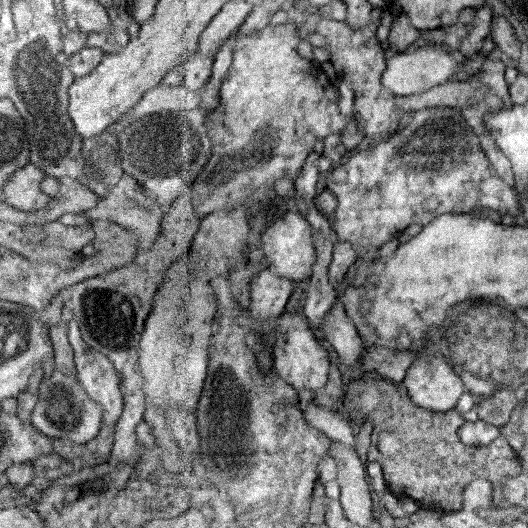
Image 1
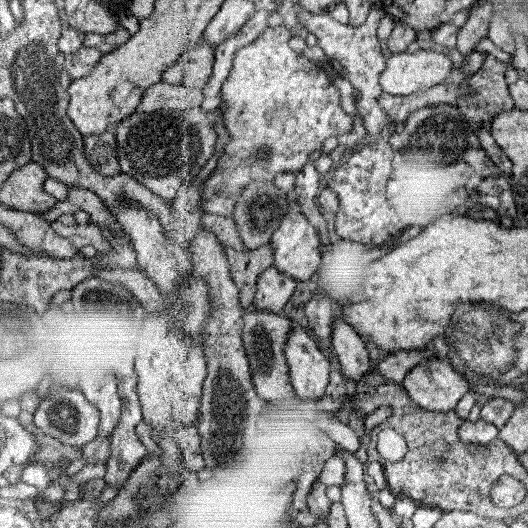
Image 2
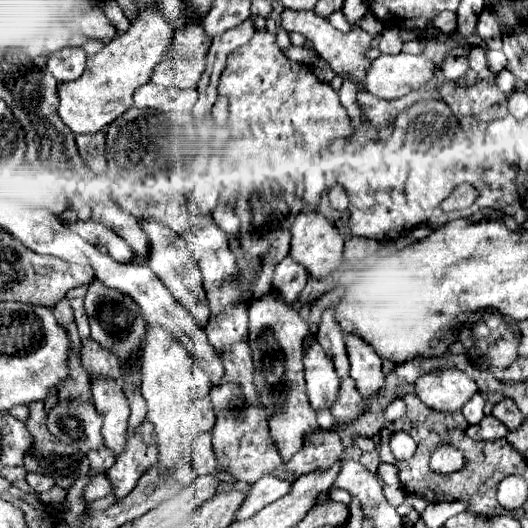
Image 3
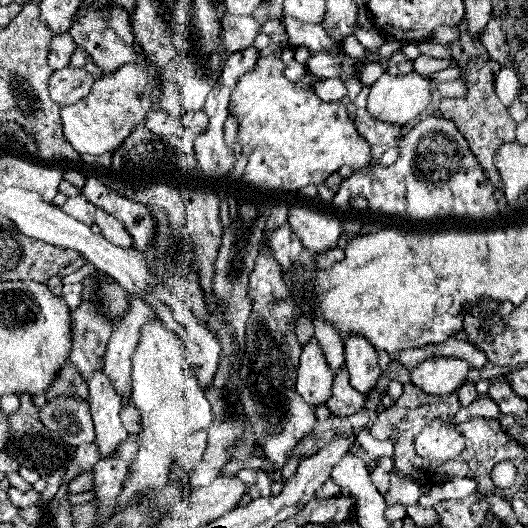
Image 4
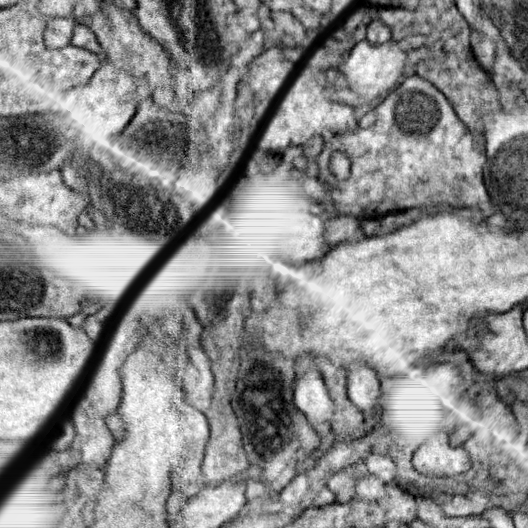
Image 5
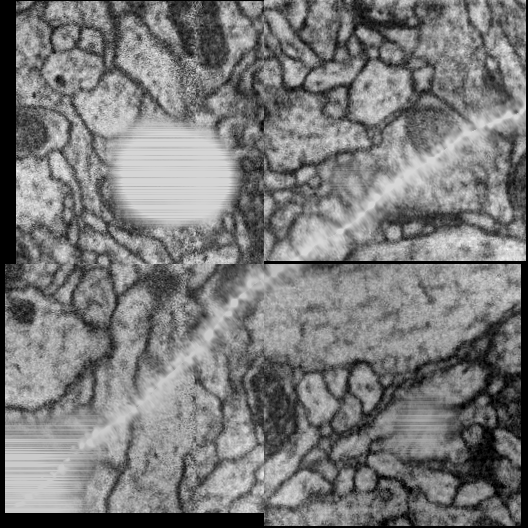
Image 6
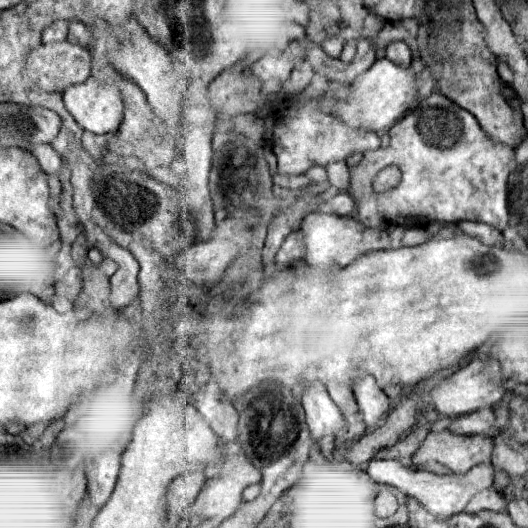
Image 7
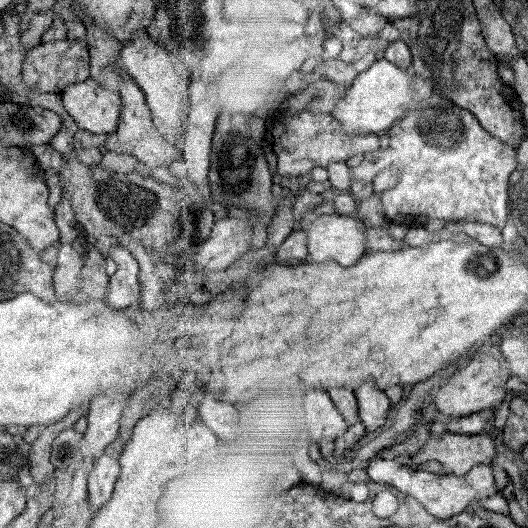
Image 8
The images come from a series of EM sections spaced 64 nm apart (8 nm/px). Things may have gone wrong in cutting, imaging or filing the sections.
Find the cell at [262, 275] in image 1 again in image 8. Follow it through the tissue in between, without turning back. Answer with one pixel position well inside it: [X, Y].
[296, 246]

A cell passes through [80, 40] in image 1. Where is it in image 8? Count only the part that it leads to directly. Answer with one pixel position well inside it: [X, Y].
[57, 31]

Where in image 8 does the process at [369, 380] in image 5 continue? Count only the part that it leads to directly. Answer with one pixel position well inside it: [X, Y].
[374, 405]

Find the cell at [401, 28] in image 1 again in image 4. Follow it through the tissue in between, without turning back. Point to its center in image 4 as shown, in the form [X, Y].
[400, 63]

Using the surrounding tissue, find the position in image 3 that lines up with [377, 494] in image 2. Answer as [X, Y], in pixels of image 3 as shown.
[386, 494]

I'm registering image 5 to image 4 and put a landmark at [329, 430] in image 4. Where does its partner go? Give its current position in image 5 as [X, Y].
[327, 441]

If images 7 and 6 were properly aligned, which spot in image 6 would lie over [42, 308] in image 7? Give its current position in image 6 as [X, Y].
[41, 297]

